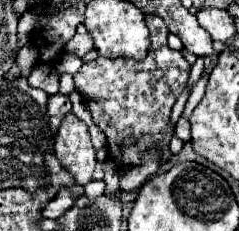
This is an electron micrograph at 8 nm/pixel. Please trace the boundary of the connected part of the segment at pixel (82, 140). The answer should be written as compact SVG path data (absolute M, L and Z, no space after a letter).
M69 112L59 126L55 136L55 154L79 184L91 182L97 164L95 148L91 144L89 128L73 112Z

